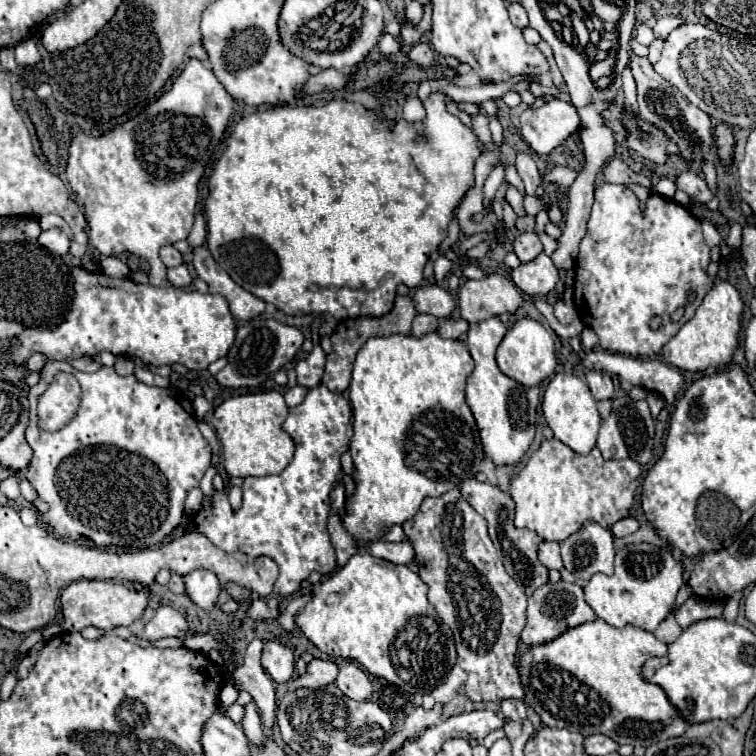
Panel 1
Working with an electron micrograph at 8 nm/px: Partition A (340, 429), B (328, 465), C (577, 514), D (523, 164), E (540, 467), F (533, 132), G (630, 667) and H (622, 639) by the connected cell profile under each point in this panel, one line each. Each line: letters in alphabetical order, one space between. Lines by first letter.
A B
C E
D
F
G H

